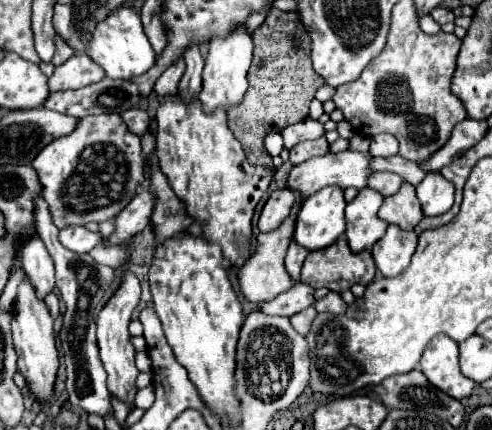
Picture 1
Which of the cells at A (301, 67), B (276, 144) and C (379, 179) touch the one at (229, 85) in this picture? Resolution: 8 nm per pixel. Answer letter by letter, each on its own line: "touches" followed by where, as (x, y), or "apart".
A: touches (246, 75)
B: apart
C: apart

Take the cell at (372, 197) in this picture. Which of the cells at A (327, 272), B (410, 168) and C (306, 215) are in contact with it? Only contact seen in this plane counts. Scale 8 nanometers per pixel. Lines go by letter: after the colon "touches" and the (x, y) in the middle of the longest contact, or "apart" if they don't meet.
A: touches (351, 249)
B: apart
C: touches (344, 218)

